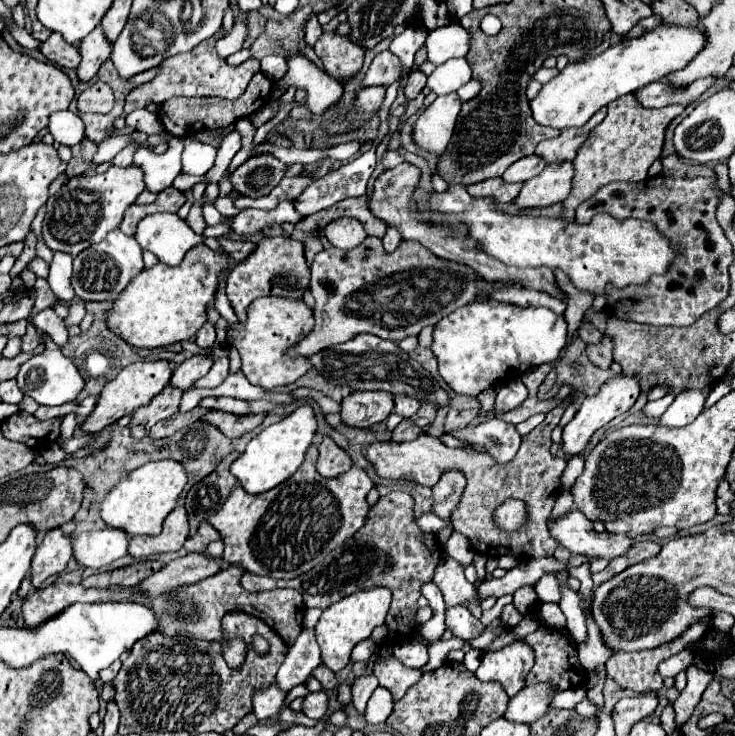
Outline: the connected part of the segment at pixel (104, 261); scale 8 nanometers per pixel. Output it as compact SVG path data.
M114 229L102 243L90 245L74 257L72 287L84 301L110 301L124 291L124 287L142 271L142 267L142 249L136 239L124 235L120 229Z

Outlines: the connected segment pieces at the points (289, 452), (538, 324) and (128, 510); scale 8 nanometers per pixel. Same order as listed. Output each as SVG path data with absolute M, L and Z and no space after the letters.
M310 403L300 405L294 413L284 417L282 421L266 427L248 443L246 451L232 463L232 467L230 467L232 475L238 479L238 483L248 493L270 491L272 487L286 481L292 473L296 473L296 469L302 465L304 455L306 455L308 447L312 445L316 429L318 429L318 421L316 421L314 409L310 407Z
M494 299L482 301L482 303L468 303L454 313L442 317L434 327L434 343L432 351L438 357L438 369L444 381L456 391L464 395L478 395L490 385L496 385L500 381L508 381L514 377L520 377L532 367L538 367L542 363L554 363L564 349L568 341L568 323L562 315L556 315L548 309L522 309L498 303Z
M162 459L146 463L108 491L108 495L102 499L100 515L110 527L122 527L130 535L158 535L164 519L176 507L186 481L188 475L180 461Z

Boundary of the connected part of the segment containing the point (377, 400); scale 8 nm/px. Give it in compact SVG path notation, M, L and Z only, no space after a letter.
M354 391L342 399L340 417L348 427L372 427L374 423L382 423L394 409L394 397L388 391Z

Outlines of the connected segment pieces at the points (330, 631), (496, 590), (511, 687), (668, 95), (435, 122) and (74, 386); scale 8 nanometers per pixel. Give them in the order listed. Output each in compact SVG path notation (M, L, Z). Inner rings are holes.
M372 587L366 591L356 591L344 599L340 599L338 603L330 605L328 609L324 609L324 613L316 625L316 641L322 651L322 661L328 669L338 673L348 665L352 647L358 641L368 639L372 629L384 623L388 609L390 609L390 601L392 601L392 591L388 591L386 587Z
M542 557L542 559L528 559L522 561L518 567L510 569L506 573L506 577L502 579L486 579L482 585L476 587L476 597L478 603L482 603L484 599L492 597L502 597L508 593L514 593L516 589L524 587L524 585L534 585L544 573L556 573L560 571L564 565L558 563L554 557Z
M514 641L498 651L486 651L476 677L480 681L498 681L504 691L514 697L534 667L534 649L526 641Z
M710 75L706 79L692 81L688 87L674 87L666 79L662 79L660 83L650 83L648 87L642 87L636 95L638 95L640 103L644 107L650 107L650 109L666 107L666 105L672 105L672 103L680 103L680 105L686 107L692 101L696 101L716 81L718 81L718 77Z
M456 93L436 97L436 101L428 105L414 123L412 137L416 147L430 151L440 159L446 153L446 147L452 139L460 105L462 101Z
M45 333L46 351L42 355L34 355L30 361L26 361L20 371L18 371L18 387L24 395L32 397L36 403L40 405L62 405L68 401L74 401L76 395L82 391L84 387L84 379L78 373L76 365L62 355L62 351L54 345L51 337Z

